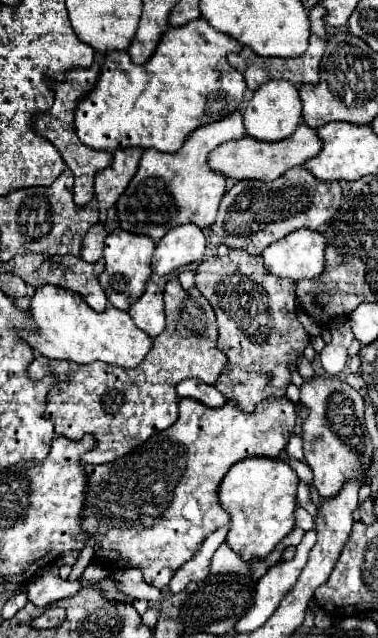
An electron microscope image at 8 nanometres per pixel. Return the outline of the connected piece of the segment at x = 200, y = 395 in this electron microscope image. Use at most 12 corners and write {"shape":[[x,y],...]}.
{"shape":[[184,379],[176,393],[206,407],[222,407],[224,395],[198,379]]}

